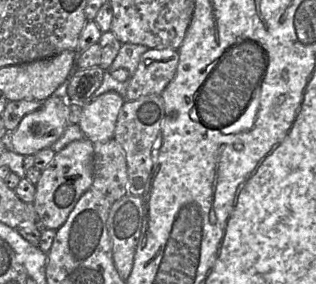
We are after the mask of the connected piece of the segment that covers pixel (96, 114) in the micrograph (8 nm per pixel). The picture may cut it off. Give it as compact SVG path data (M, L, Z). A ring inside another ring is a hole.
M108 91L83 105L78 123L92 143L114 138L117 118L125 99L115 91Z

